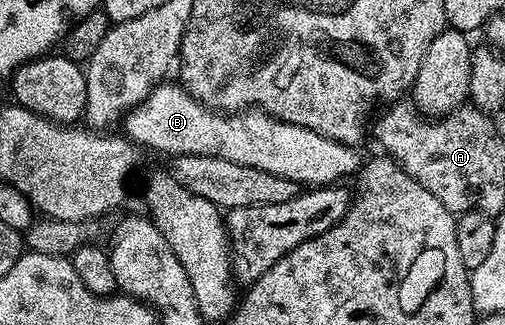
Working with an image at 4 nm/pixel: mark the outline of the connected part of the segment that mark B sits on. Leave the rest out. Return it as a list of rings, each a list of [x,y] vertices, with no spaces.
[[[168,84],[152,89],[147,99],[128,110],[122,122],[123,132],[145,150],[157,149],[182,157],[221,157],[246,167],[258,167],[258,171],[270,171],[270,175],[282,175],[282,179],[290,179],[301,187],[328,187],[339,182],[339,177],[359,174],[362,168],[359,148],[280,121],[262,109],[230,114],[213,111],[195,101],[183,85]]]

